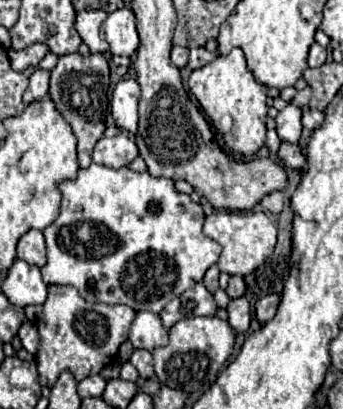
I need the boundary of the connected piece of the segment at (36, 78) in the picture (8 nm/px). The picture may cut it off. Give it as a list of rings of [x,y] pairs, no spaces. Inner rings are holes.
[[[36,69],[30,77],[30,85],[26,89],[26,97],[24,97],[24,103],[32,103],[32,101],[38,101],[42,97],[48,95],[48,83],[50,83],[50,71],[46,69]]]

